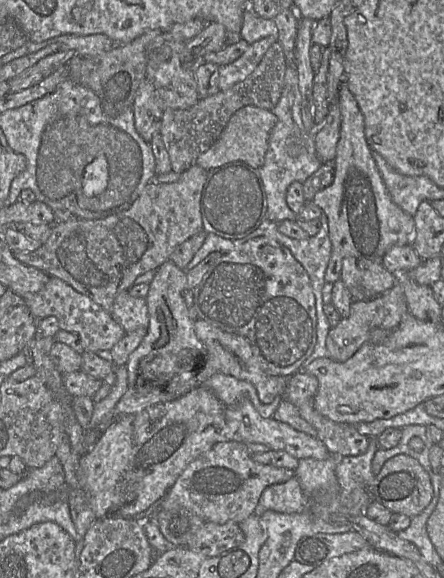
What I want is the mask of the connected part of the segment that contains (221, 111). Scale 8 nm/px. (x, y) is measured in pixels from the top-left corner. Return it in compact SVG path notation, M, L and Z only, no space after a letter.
M276 41L267 50L256 69L233 87L199 99L187 109L163 111L160 133L169 154L172 171L182 173L196 164L199 155L207 151L219 138L231 116L244 106L272 110L278 103L287 69L287 58L281 44Z

